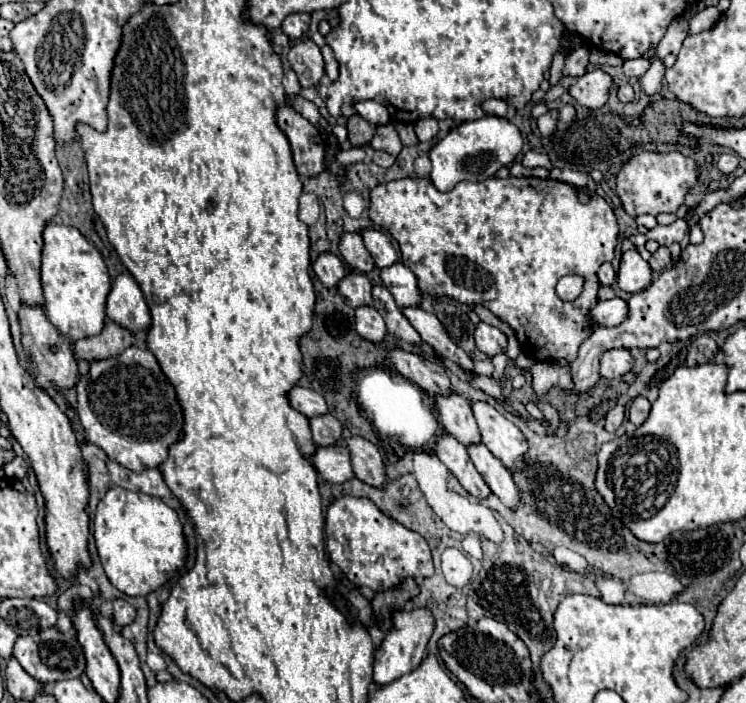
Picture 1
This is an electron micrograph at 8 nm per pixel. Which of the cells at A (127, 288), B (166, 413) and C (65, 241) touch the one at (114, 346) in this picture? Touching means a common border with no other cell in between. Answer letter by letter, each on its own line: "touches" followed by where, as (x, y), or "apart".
A: touches (120, 325)
B: touches (112, 356)
C: touches (93, 335)

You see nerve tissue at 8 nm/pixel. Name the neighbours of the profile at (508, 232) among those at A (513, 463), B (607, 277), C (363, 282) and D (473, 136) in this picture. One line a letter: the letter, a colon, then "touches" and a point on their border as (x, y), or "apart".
A: apart
B: touches (598, 270)
C: apart
D: touches (457, 183)

